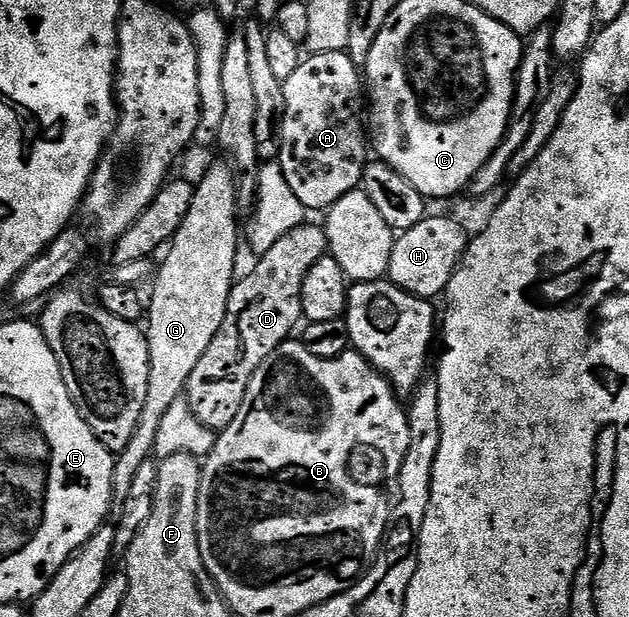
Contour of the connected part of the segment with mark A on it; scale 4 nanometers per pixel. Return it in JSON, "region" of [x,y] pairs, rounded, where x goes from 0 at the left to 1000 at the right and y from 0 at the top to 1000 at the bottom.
{"region":[[[553,83],[501,84],[486,89],[475,113],[469,113],[469,120],[463,120],[463,126],[450,135],[453,194],[472,194],[472,229],[467,233],[455,232],[450,240],[453,287],[472,310],[475,327],[482,327],[485,339],[521,340],[533,327],[539,327],[539,321],[545,321],[545,314],[574,305],[574,285],[590,253],[590,240],[583,232],[583,149],[577,141],[576,112],[555,92]]]}

